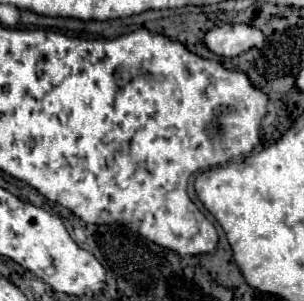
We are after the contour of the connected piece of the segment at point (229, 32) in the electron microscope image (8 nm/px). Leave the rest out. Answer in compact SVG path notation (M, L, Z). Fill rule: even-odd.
M231 23L231 25L221 25L221 27L207 31L203 41L215 55L235 57L253 47L263 47L267 37L257 27L243 25L243 23Z

